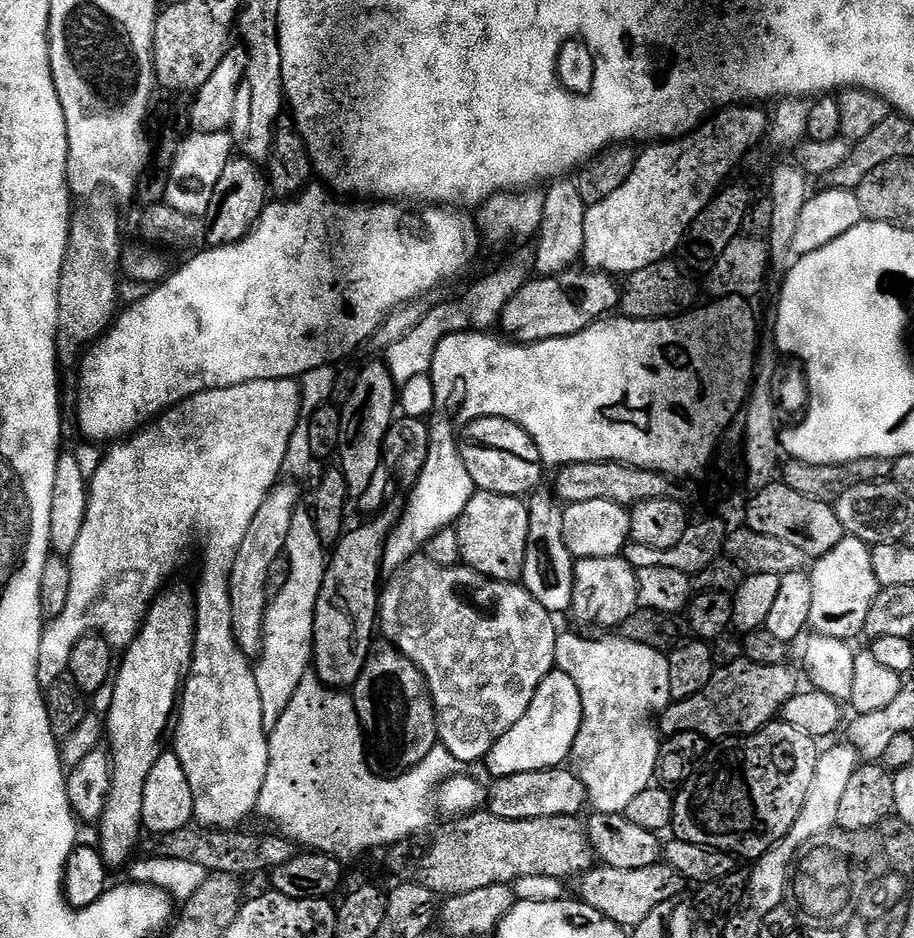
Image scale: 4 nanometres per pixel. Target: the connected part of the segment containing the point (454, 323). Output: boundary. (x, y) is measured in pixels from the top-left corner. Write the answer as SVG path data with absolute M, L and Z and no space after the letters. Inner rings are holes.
M489 275L487 278L481 279L480 284L476 284L464 296L464 304L447 304L441 302L434 307L422 321L418 322L413 329L410 329L399 340L395 341L388 349L388 356L386 356L386 363L392 370L392 378L397 385L403 385L410 381L412 372L420 372L420 368L424 368L424 364L428 364L428 356L432 354L432 348L438 350L439 342L436 341L436 336L442 336L444 339L447 336L448 328L457 328L460 333L468 329L488 330L492 327L491 324L499 321L500 313L504 311L510 301L516 297L512 290L496 290L490 282L494 279ZM472 316L472 320L470 317Z

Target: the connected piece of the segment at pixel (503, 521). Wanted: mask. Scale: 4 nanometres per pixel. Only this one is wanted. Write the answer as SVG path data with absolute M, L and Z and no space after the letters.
M477 490L454 525L461 544L461 561L481 576L501 582L519 581L527 548L527 516L528 506L521 497Z

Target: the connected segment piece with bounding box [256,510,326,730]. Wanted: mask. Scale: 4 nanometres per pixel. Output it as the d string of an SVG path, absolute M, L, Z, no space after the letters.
M300 510L293 515L288 523L286 536L288 535L288 577L280 588L280 593L273 595L268 602L268 610L264 613L264 647L259 661L264 663L264 668L256 668L260 671L260 685L258 695L262 697L262 714L264 726L271 730L282 718L282 714L290 706L292 696L288 688L296 684L296 672L304 666L304 656L314 656L308 651L308 632L315 634L315 604L318 602L320 587L322 586L326 567L326 548L316 536L316 523L312 521L311 511Z

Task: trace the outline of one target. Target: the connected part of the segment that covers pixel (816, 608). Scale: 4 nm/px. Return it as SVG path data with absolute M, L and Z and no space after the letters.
M852 534L845 535L834 550L811 565L811 608L809 629L821 638L851 641L865 633L868 612L882 587L874 570L872 548L864 540Z

